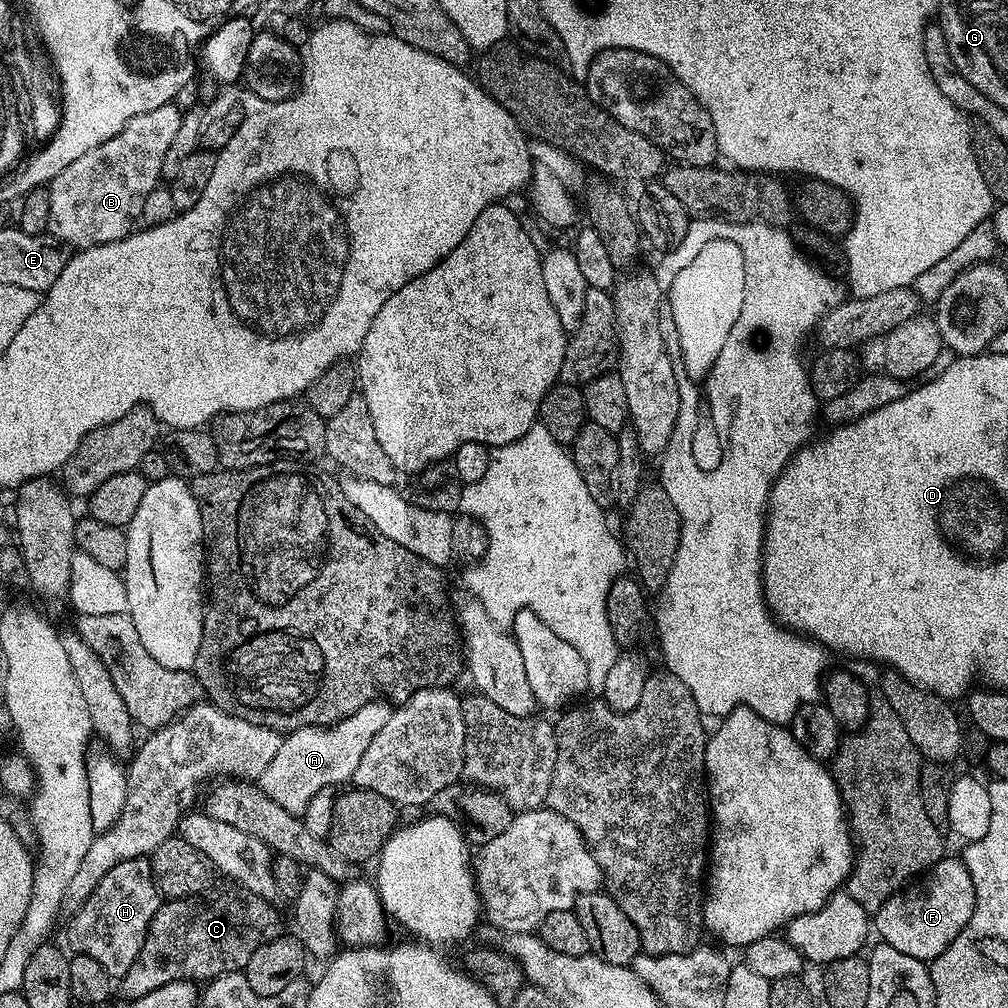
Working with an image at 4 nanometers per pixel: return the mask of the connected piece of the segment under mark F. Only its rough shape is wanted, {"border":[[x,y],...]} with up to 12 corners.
{"border":[[946,856],[891,896],[883,943],[931,962],[975,905],[963,859]]}

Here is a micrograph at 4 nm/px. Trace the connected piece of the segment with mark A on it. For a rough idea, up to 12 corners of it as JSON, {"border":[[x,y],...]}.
{"border":[[375,700],[337,724],[281,739],[260,789],[303,817],[331,784],[351,781],[389,727]]}

